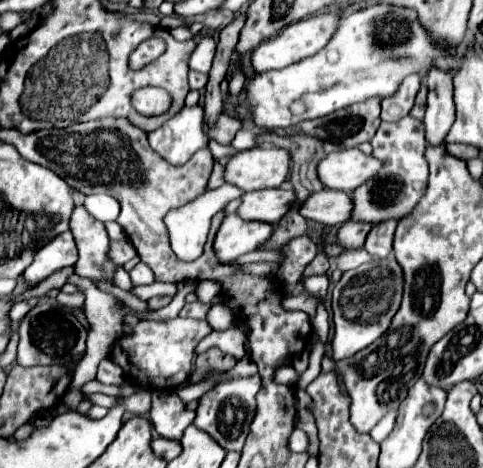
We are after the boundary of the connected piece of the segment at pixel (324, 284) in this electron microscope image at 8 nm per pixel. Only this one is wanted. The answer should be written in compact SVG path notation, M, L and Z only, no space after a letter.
M326 274L308 276L308 278L304 278L304 288L306 288L310 294L314 294L314 296L324 298L324 296L326 296L326 290L328 290L328 276L326 276Z

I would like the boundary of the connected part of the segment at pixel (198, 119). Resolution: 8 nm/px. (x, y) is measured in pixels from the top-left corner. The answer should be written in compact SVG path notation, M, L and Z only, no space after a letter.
M184 106L164 126L148 134L150 148L158 152L172 166L180 166L192 158L194 152L208 144L208 136L202 132L204 108Z

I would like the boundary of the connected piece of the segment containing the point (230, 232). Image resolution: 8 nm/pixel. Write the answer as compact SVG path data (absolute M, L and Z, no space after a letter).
M230 214L224 218L222 226L214 238L214 254L226 264L240 254L258 250L264 240L272 234L272 226L268 222L244 222L238 214Z

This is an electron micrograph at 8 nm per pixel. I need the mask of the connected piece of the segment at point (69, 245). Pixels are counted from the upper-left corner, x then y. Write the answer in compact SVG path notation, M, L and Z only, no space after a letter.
M70 232L58 234L52 242L48 242L48 246L36 252L32 266L28 266L28 270L24 272L24 280L26 284L36 286L56 270L64 266L74 266L76 258L78 258L78 250L72 234Z

